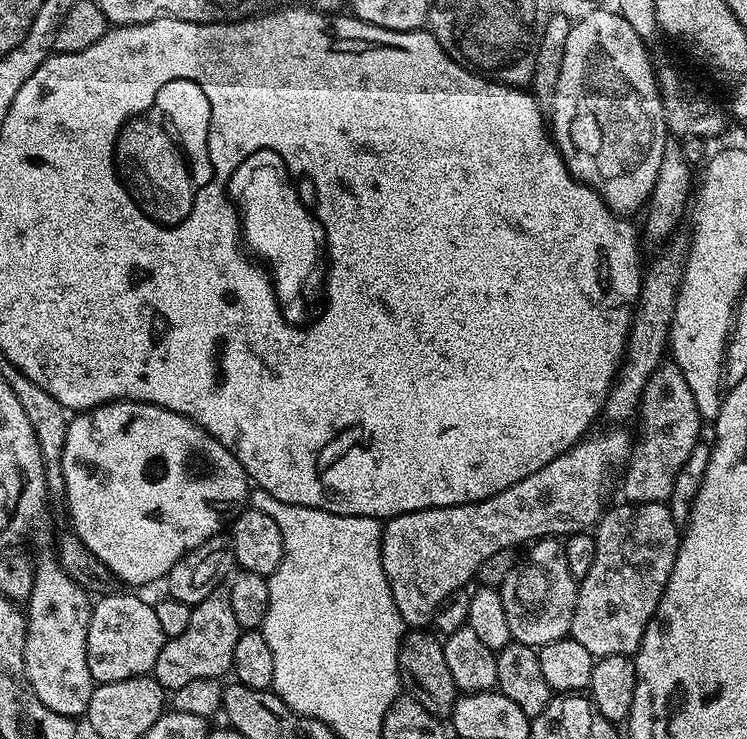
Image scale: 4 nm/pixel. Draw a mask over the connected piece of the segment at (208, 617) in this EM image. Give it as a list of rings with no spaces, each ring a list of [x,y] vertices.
[[[214,591],[210,598],[202,598],[202,602],[193,607],[183,634],[165,639],[151,675],[165,690],[186,686],[186,682],[194,682],[194,678],[224,678],[227,672],[229,675],[233,671],[234,642],[238,642],[241,631],[238,618],[234,618],[234,609],[230,607],[228,591]]]

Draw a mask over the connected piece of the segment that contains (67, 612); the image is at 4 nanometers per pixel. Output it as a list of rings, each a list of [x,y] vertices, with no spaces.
[[[55,555],[35,561],[34,590],[26,605],[28,633],[24,647],[26,674],[34,694],[42,698],[42,706],[62,714],[80,718],[87,713],[94,681],[86,658],[86,634],[92,617],[93,601],[74,578],[62,570]]]

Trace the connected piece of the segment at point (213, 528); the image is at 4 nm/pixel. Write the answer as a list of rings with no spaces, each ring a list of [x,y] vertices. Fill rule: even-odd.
[[[113,400],[110,404],[99,404],[97,408],[90,408],[75,413],[69,419],[68,429],[66,430],[66,450],[62,450],[62,474],[66,478],[66,513],[68,512],[69,518],[72,519],[72,524],[70,524],[71,531],[75,532],[76,536],[84,543],[86,550],[90,550],[90,554],[94,554],[94,558],[98,558],[98,562],[102,562],[115,574],[117,581],[124,583],[125,580],[128,584],[152,584],[155,580],[163,581],[167,577],[168,571],[174,566],[174,562],[181,560],[190,550],[202,546],[202,542],[206,542],[210,537],[221,535],[231,525],[232,521],[244,511],[250,500],[250,478],[244,473],[244,468],[241,466],[240,460],[236,457],[235,452],[226,450],[226,446],[222,446],[222,442],[214,439],[205,428],[199,428],[192,420],[192,417],[171,412],[157,404],[143,404],[137,400]]]

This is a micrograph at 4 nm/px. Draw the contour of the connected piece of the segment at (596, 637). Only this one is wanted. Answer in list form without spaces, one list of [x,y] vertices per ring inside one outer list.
[[[620,502],[617,508],[609,507],[601,515],[594,528],[596,553],[590,574],[579,581],[576,590],[576,609],[572,619],[571,639],[577,640],[593,658],[601,656],[632,656],[640,649],[642,634],[656,613],[658,602],[664,593],[670,570],[674,570],[674,558],[680,549],[681,529],[671,518],[667,503],[630,504]]]

